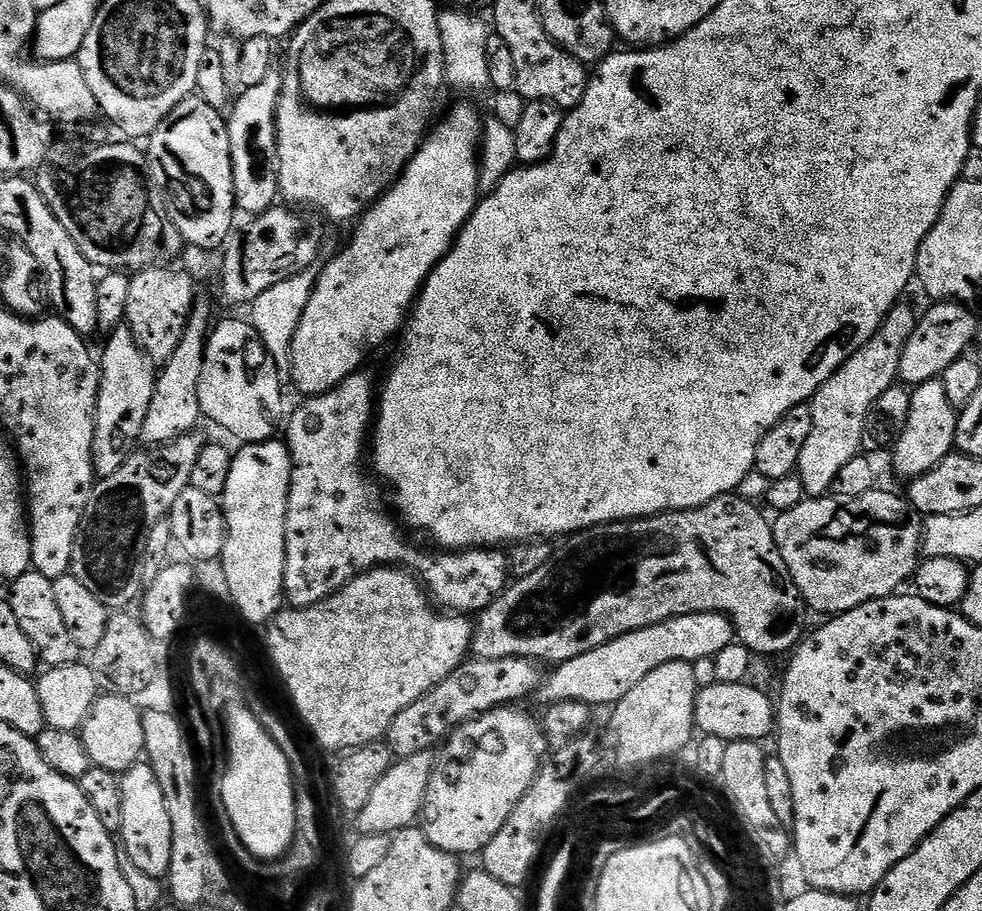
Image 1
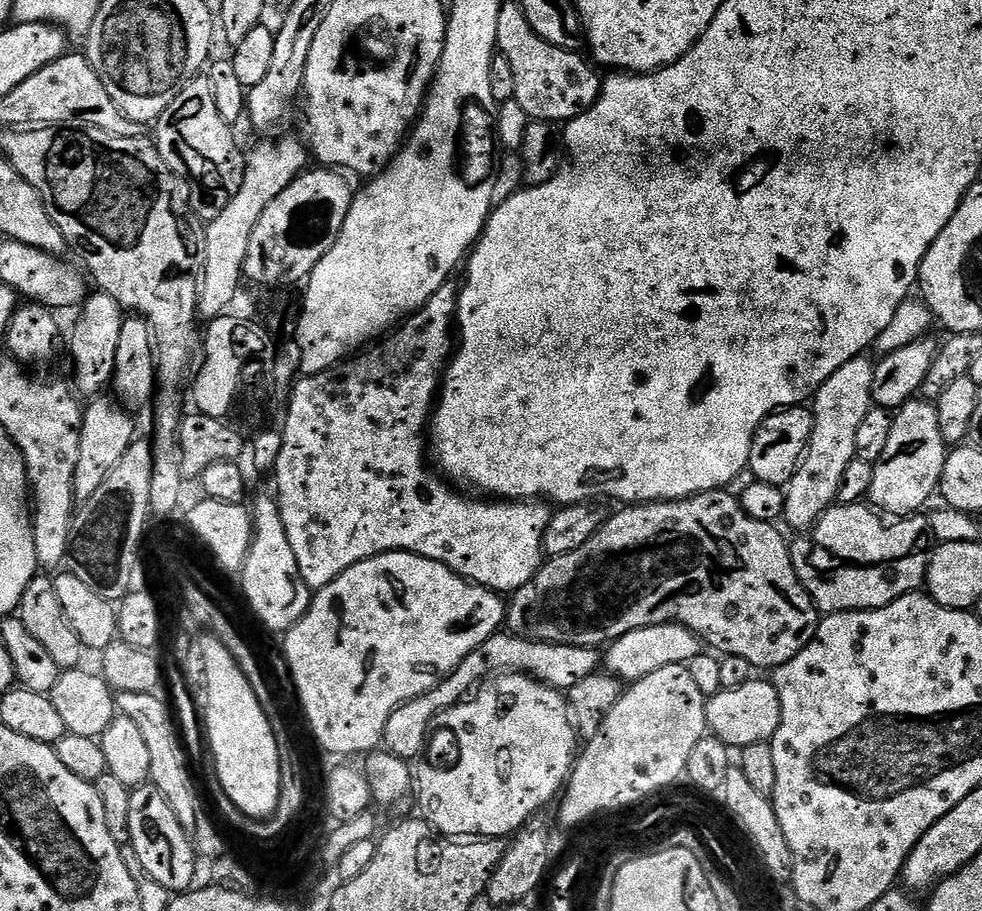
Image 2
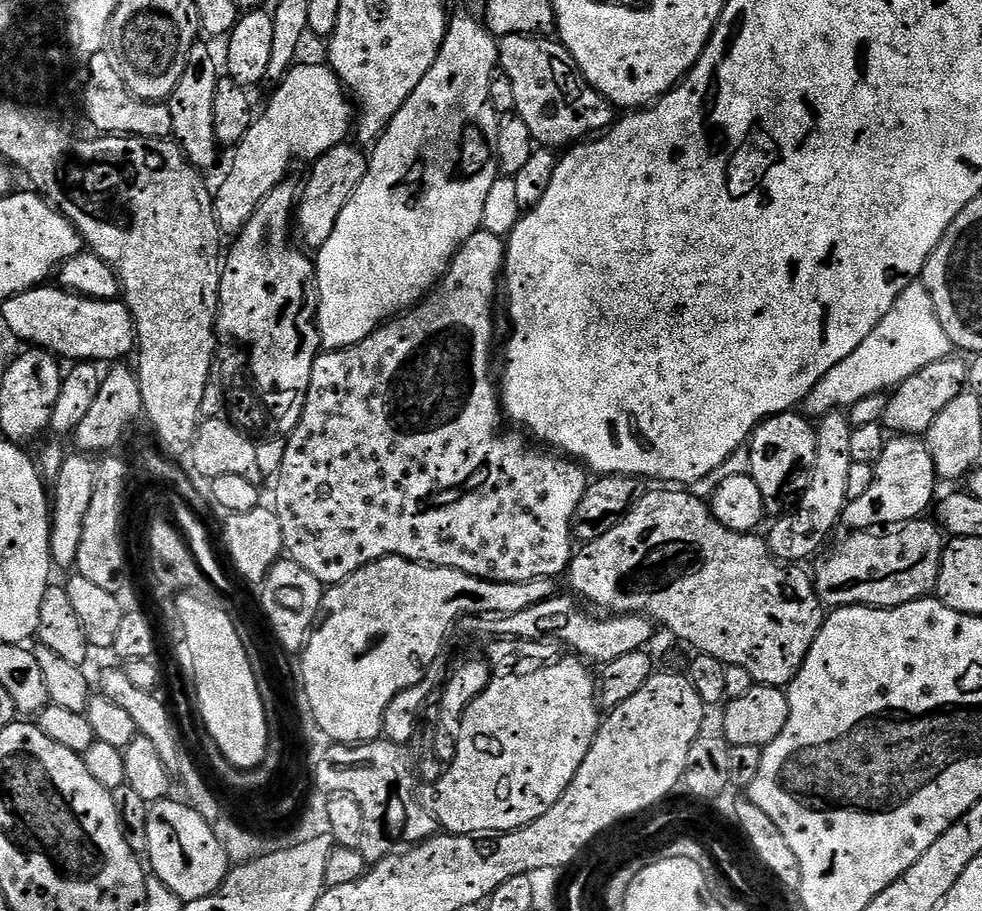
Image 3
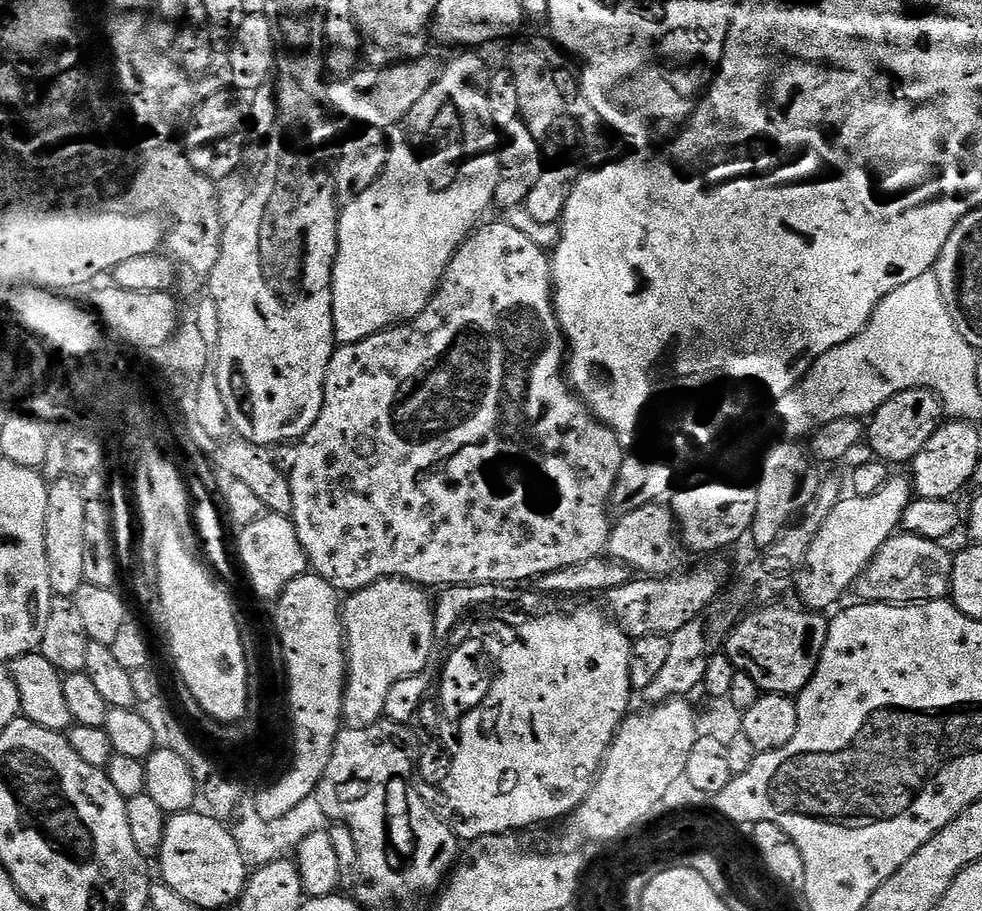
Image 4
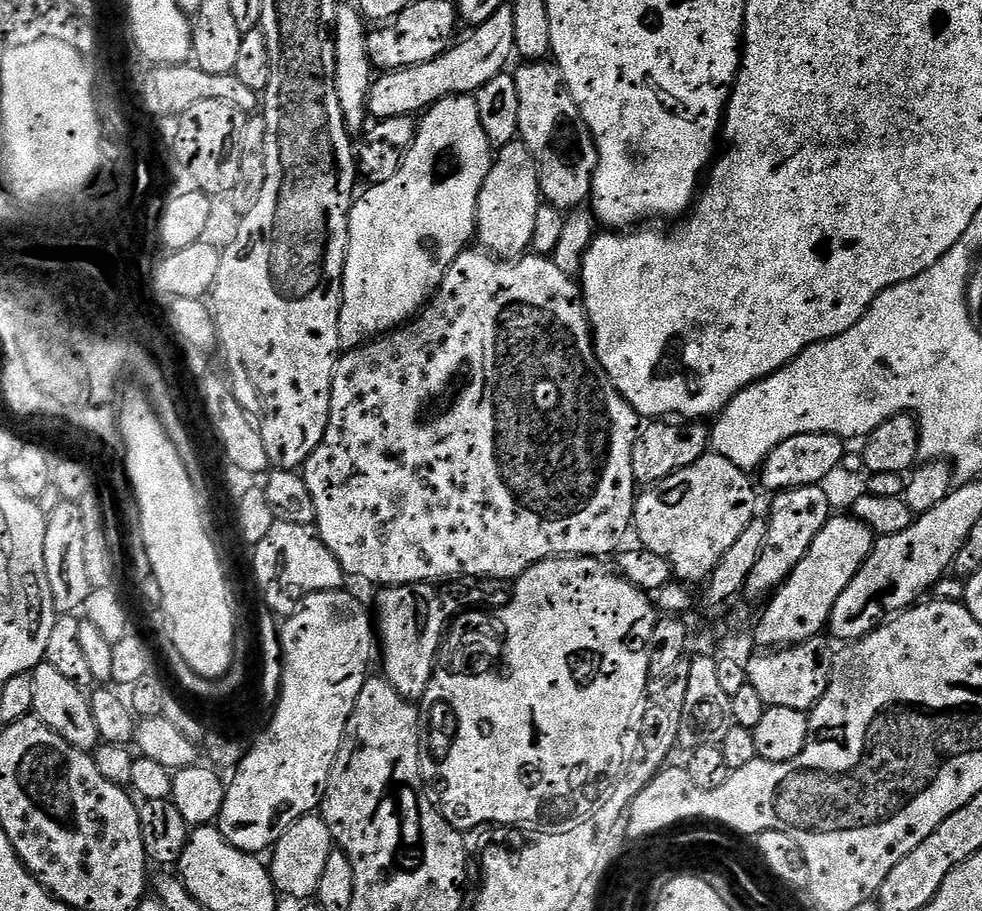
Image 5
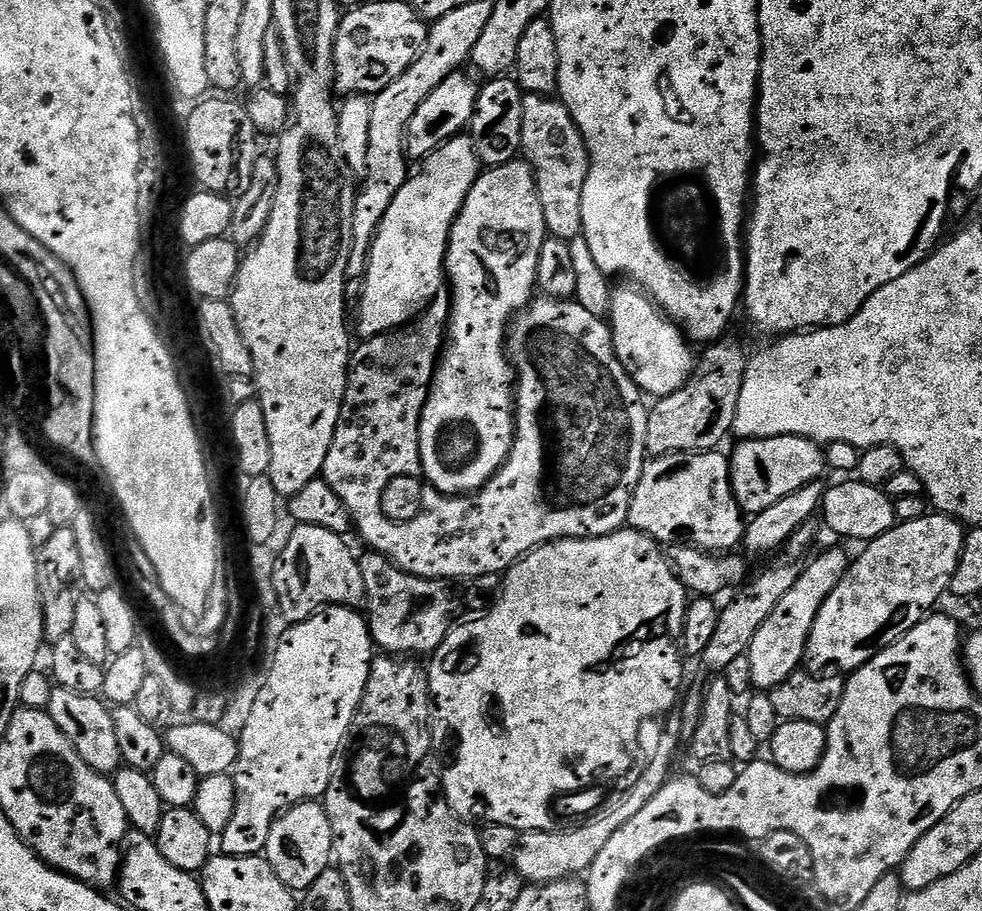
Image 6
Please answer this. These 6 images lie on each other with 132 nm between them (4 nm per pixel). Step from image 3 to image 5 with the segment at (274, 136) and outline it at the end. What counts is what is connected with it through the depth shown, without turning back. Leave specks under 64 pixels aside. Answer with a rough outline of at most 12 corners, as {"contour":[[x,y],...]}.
{"contour":[[500,8],[436,60],[384,72],[368,94],[376,120],[415,117],[475,94],[516,52]]}

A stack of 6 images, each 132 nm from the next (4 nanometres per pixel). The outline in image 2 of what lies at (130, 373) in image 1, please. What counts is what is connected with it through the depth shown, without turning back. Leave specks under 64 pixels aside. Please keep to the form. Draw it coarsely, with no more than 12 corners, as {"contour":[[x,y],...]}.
{"contour":[[111,395],[84,408],[74,469],[83,502],[137,439]]}

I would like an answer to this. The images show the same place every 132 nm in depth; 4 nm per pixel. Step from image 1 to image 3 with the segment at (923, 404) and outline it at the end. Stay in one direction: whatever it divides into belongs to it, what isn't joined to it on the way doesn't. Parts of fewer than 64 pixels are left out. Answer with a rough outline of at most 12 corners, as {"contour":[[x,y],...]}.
{"contour":[[893,435],[848,530],[919,520],[938,477],[919,436]]}

